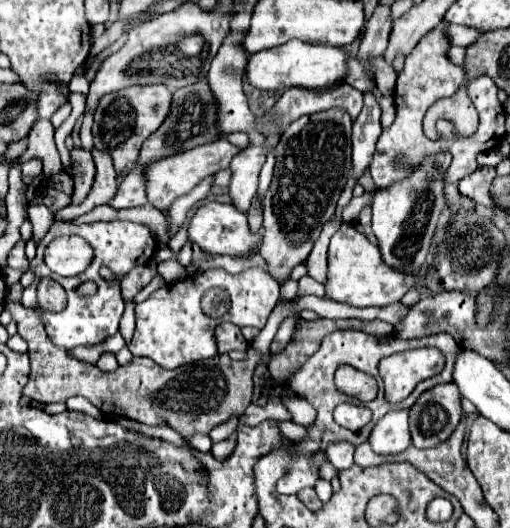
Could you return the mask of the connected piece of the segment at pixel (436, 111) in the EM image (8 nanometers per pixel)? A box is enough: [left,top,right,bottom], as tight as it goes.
[423,90,479,140]

